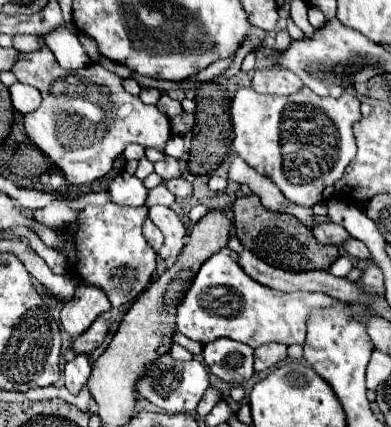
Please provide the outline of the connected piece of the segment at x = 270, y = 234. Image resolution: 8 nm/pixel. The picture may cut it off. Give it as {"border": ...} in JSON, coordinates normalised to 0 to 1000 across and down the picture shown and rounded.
{"border":[[[655,457],[639,461],[609,461],[598,485],[598,527],[604,527],[604,555],[619,564],[619,574],[660,597],[670,611],[680,611],[696,625],[737,630],[737,635],[798,635],[798,630],[844,630],[844,621],[870,602],[864,578],[854,574],[824,574],[803,560],[798,541],[757,518],[757,508],[737,499],[706,499],[665,480],[665,466]]]}

